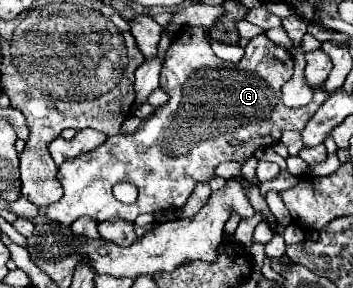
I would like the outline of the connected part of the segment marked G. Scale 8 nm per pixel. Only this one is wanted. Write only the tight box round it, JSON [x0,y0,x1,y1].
[46,27,330,225]

